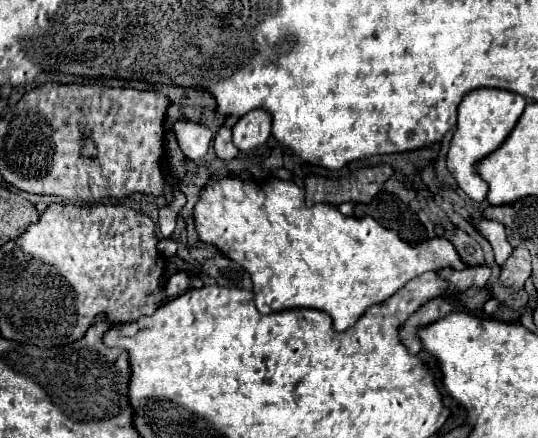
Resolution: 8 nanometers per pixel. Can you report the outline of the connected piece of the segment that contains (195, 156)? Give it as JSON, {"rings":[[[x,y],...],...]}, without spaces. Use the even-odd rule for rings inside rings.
{"rings":[[[178,119],[174,125],[166,127],[166,131],[174,133],[180,149],[192,161],[202,159],[210,147],[210,141],[212,141],[212,131],[206,125],[194,123],[188,119]]]}

